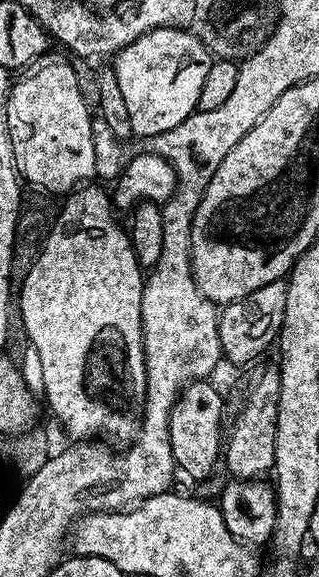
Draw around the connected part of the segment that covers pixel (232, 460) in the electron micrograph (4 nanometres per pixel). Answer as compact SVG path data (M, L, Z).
M276 366L267 368L254 381L253 388L250 391L248 388L241 405L241 412L231 426L227 442L223 447L223 467L234 480L257 481L260 480L257 479L260 475L268 476L272 472L275 461L275 437L277 436L280 392L281 373Z

